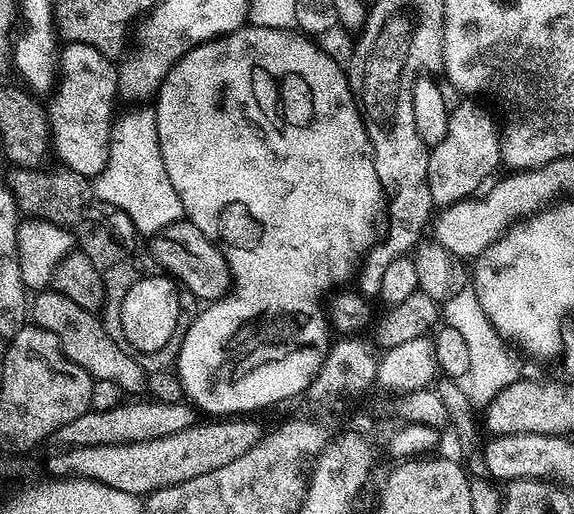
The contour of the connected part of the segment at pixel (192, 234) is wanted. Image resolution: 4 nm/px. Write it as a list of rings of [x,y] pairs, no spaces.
[[[184,217],[177,223],[167,225],[163,230],[152,236],[151,259],[154,264],[158,263],[158,265],[161,266],[158,268],[160,268],[165,275],[172,276],[188,294],[192,295],[194,300],[212,301],[214,299],[221,299],[229,294],[231,290],[229,266],[223,257],[223,253],[210,239],[203,237],[203,233],[199,233],[199,229],[195,229],[195,225]]]

